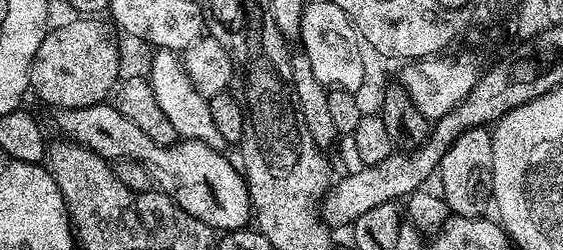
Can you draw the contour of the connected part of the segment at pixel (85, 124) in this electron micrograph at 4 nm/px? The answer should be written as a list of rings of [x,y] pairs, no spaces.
[[[107,101],[86,108],[62,110],[59,111],[58,117],[60,117],[60,128],[67,139],[76,142],[79,146],[87,146],[100,158],[109,160],[129,158],[142,164],[162,193],[171,196],[178,204],[178,208],[190,212],[190,216],[202,220],[202,224],[212,227],[213,231],[242,230],[249,225],[252,203],[248,197],[247,181],[237,167],[236,170],[232,167],[230,159],[223,158],[219,154],[216,146],[208,146],[204,142],[191,140],[177,140],[171,146],[155,146],[150,140],[150,136],[146,136],[146,132],[142,132],[142,128],[138,128],[138,124],[126,120],[126,116],[122,116],[122,112],[118,112],[118,108]]]

